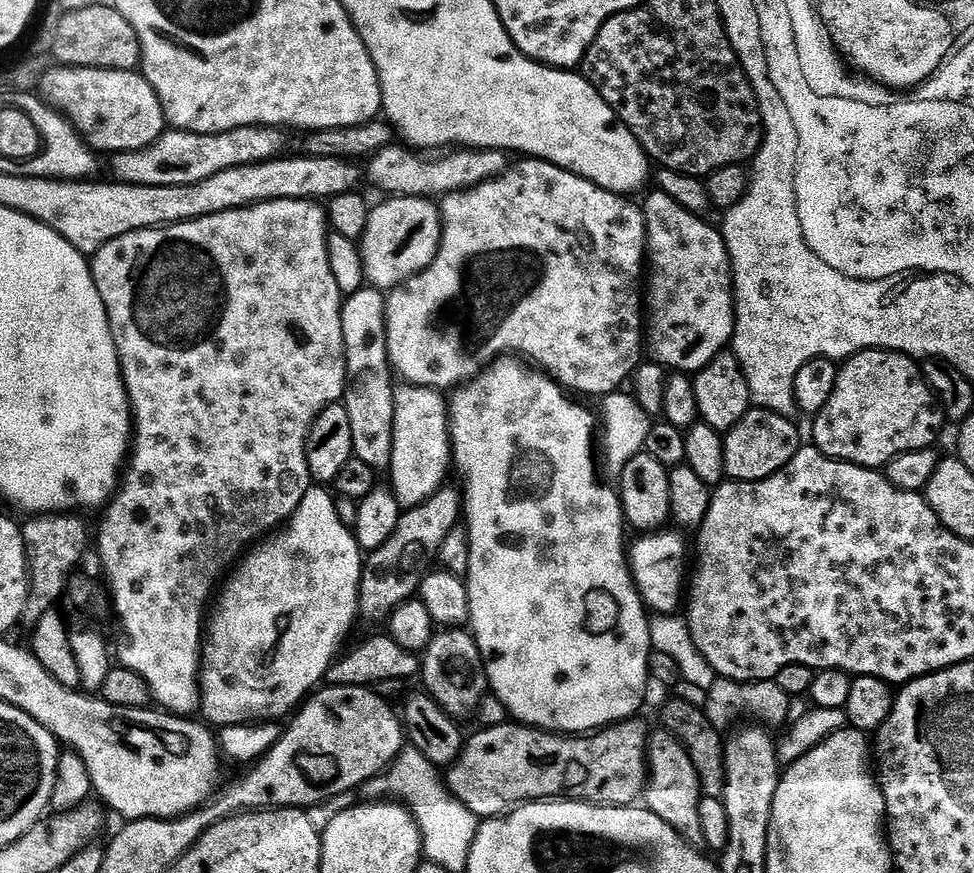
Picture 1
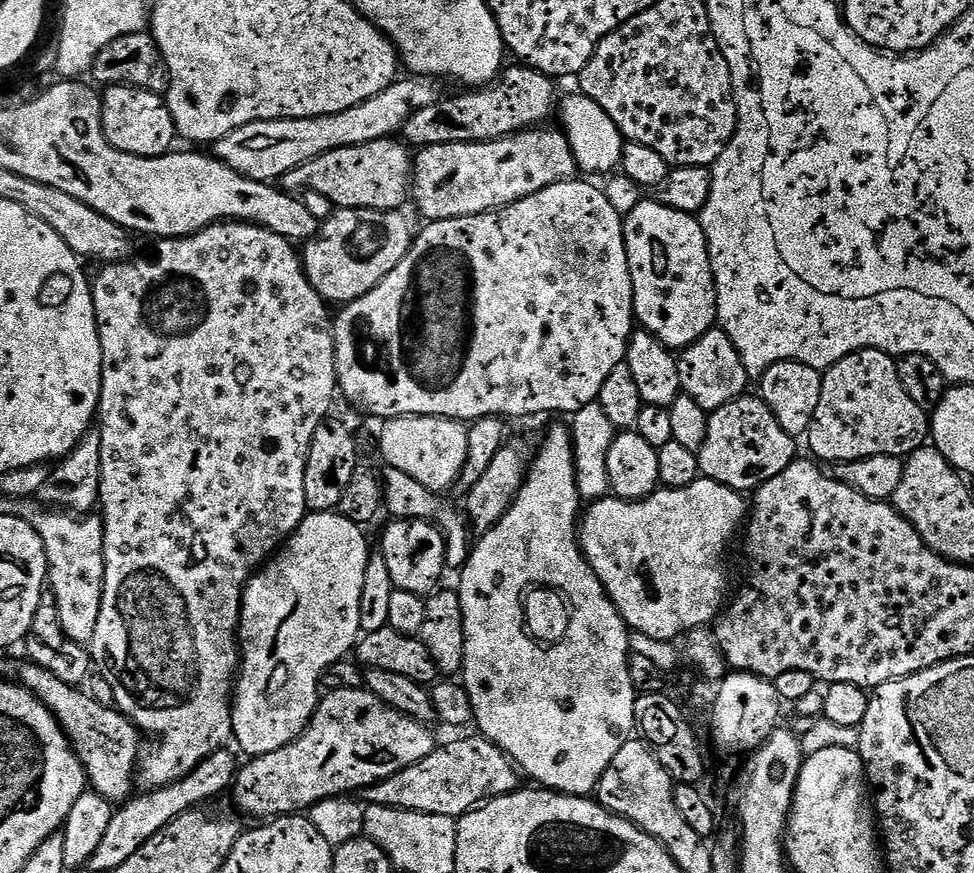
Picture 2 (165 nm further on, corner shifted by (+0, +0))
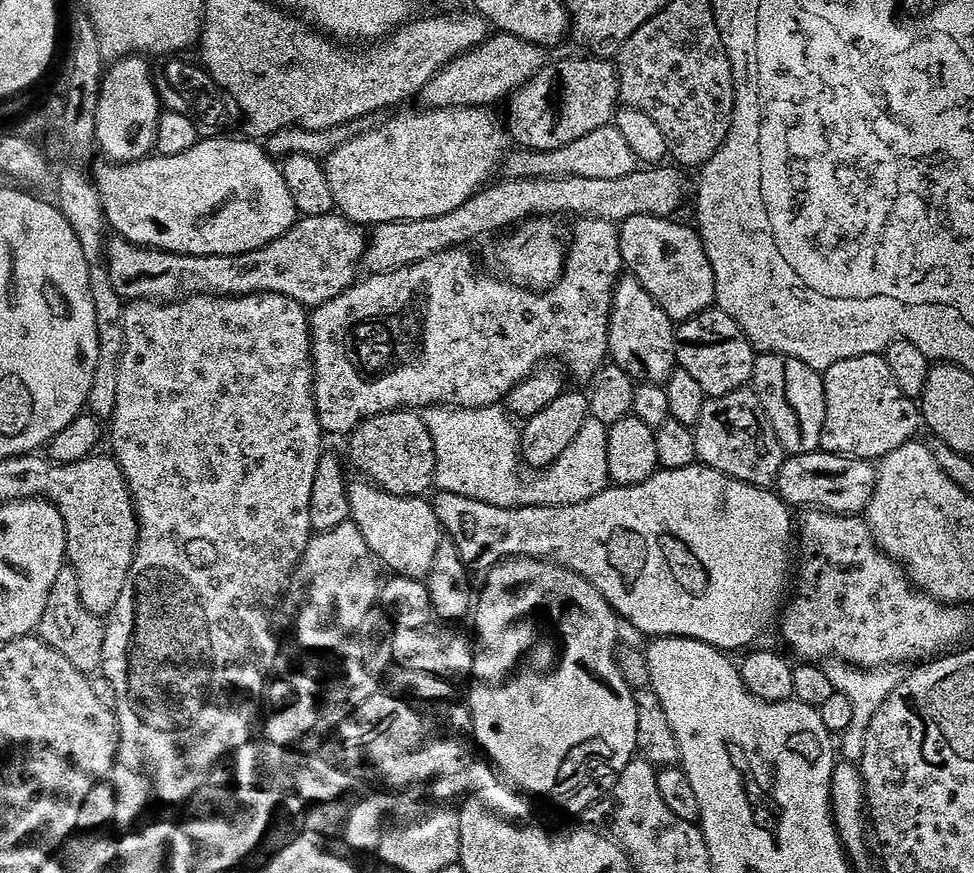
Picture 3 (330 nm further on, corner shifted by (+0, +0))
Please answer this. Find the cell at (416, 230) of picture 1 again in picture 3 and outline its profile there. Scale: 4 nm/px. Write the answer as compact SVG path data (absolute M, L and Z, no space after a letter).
M335 213L301 217L274 242L240 255L178 255L143 248L116 236L107 243L105 264L115 292L126 302L180 303L192 296L276 293L315 310L340 297L357 279L356 270L359 271L363 261L367 235L353 224L347 217Z

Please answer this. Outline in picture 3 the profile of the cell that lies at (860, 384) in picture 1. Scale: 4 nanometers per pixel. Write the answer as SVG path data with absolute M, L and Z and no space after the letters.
M883 355L859 356L834 362L834 366L830 366L827 372L823 373L823 378L826 394L826 422L822 426L820 439L820 447L823 451L879 462L894 450L909 443L915 437L912 435L922 428L922 412L917 401L906 398L906 394L898 390L898 382L894 382L894 374L890 374L890 366Z

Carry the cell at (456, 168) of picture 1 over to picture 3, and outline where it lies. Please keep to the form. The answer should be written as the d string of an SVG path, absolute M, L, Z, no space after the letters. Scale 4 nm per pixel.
M614 126L594 130L594 134L586 134L586 138L578 138L578 142L570 142L570 146L562 146L558 150L550 150L549 152L516 150L516 153L514 152L506 160L506 168L508 164L507 175L514 179L566 176L612 179L634 174L638 169L634 150L630 150L626 138L622 138L622 134Z

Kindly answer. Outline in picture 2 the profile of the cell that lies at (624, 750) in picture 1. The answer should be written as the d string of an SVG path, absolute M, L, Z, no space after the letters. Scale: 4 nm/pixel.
M473 734L465 740L441 743L422 762L414 762L414 766L363 789L362 796L368 804L459 818L497 796L508 796L521 784L521 773L512 759L497 744Z

